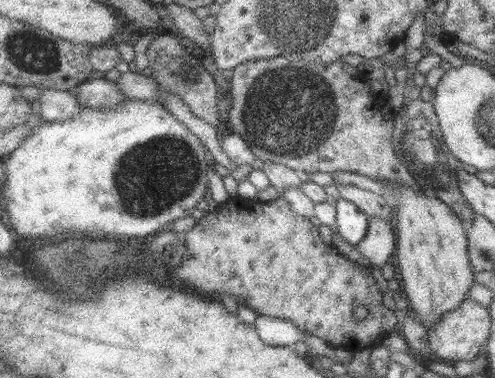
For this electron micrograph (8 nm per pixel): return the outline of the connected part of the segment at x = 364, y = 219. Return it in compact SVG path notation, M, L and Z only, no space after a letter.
M340 198L336 205L336 231L350 244L357 245L365 236L370 218L352 202Z

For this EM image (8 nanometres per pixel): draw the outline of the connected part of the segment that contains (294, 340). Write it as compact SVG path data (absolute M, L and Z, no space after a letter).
M258 315L253 324L259 338L269 346L284 346L294 348L304 341L304 332L288 320Z

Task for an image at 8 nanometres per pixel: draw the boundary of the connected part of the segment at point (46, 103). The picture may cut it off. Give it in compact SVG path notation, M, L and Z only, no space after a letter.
M42 88L43 93L38 102L42 106L42 114L51 122L68 120L82 113L84 106L78 104L78 99L68 90L57 88Z

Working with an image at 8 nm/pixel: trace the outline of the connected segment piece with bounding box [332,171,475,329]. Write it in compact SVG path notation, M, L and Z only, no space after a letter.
M334 171L332 176L335 184L357 186L392 200L394 218L398 220L398 249L395 256L404 281L406 300L410 300L410 306L425 329L436 325L442 315L460 307L475 283L463 220L443 200L430 198L425 192L416 192L401 182L383 184L363 174L346 171Z

